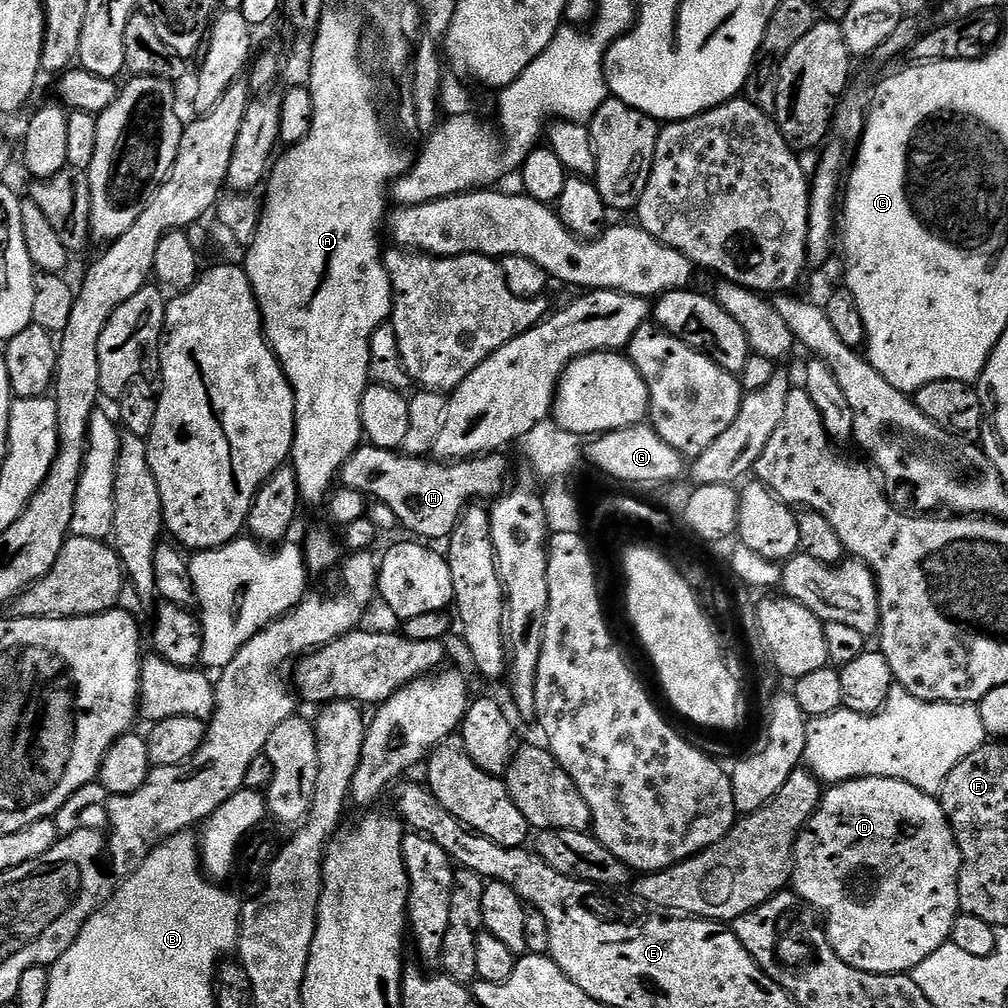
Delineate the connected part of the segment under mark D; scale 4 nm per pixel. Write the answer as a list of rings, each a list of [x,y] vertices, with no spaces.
[[[858,778],[857,780],[843,780],[840,784],[831,785],[821,795],[820,804],[816,812],[804,825],[803,832],[796,839],[796,854],[792,858],[791,887],[796,895],[807,902],[817,913],[824,912],[823,919],[826,921],[826,931],[830,946],[850,966],[858,970],[866,970],[874,974],[897,974],[911,973],[934,950],[938,950],[943,944],[949,943],[952,938],[952,927],[960,912],[960,899],[958,898],[958,878],[960,877],[960,847],[956,841],[956,835],[952,832],[946,814],[942,810],[939,799],[935,795],[918,790],[901,780],[894,778]]]

